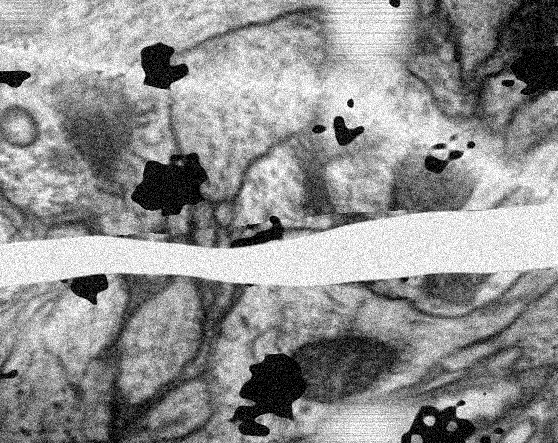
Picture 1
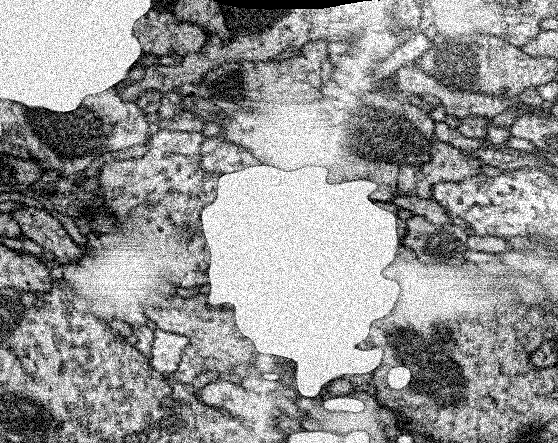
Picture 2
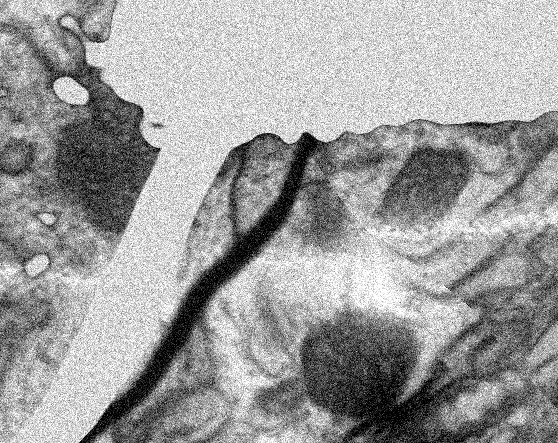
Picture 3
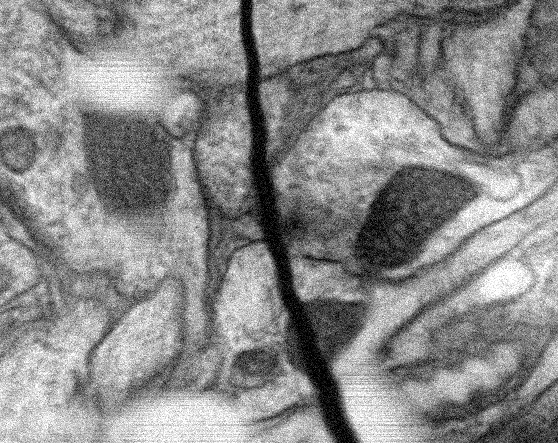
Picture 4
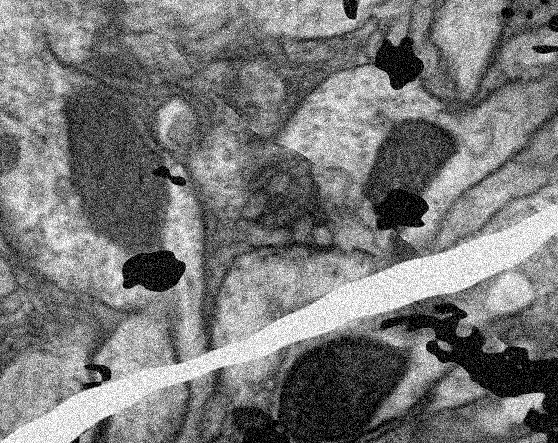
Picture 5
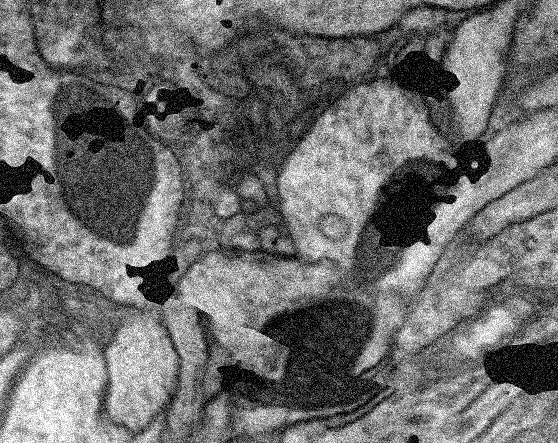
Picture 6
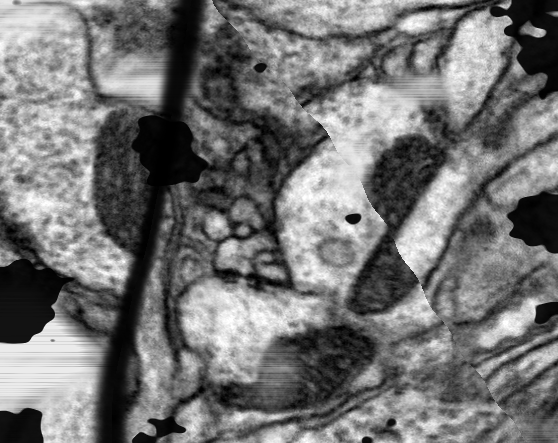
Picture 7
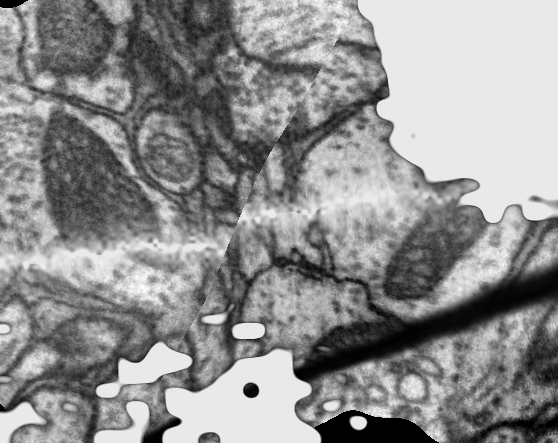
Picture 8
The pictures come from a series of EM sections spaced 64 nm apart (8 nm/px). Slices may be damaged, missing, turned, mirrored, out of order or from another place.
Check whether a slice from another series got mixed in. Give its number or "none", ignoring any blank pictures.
2

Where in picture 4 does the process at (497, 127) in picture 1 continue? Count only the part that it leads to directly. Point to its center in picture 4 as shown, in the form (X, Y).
(541, 118)

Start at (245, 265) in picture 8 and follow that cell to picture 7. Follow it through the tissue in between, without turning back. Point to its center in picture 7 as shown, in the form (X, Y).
(192, 272)

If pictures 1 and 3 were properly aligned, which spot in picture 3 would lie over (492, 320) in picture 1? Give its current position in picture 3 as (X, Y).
(455, 265)

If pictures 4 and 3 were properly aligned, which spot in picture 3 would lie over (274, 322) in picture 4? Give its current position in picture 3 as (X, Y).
(288, 352)

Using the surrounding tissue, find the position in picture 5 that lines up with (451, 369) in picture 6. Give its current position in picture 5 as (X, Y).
(494, 434)

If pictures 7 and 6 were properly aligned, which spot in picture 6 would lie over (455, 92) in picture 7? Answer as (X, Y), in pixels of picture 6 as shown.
(460, 106)

